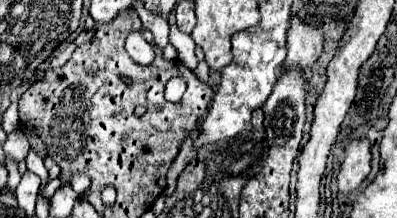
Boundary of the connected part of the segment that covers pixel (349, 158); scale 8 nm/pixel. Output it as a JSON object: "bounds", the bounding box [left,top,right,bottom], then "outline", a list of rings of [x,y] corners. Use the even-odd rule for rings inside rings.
{"bounds":[338,140,370,194],"outline":[[[352,140],[346,144],[346,158],[338,174],[338,188],[342,194],[354,192],[370,174],[370,144],[368,140]]]}

